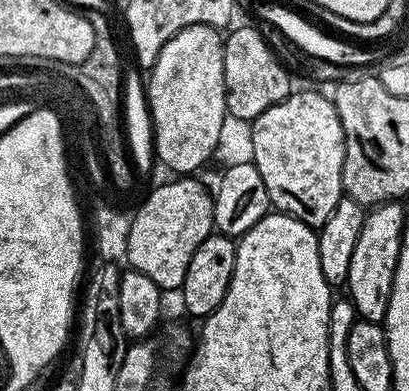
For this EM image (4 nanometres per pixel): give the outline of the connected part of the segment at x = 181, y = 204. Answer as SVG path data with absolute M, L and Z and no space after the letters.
M172 177L172 180L161 182L153 186L144 199L144 204L131 216L129 225L129 247L127 262L131 270L146 273L154 285L160 287L161 292L179 292L184 286L186 269L190 269L190 257L194 257L194 249L206 241L208 235L214 231L214 209L212 208L213 192L208 191L196 180L196 177Z

